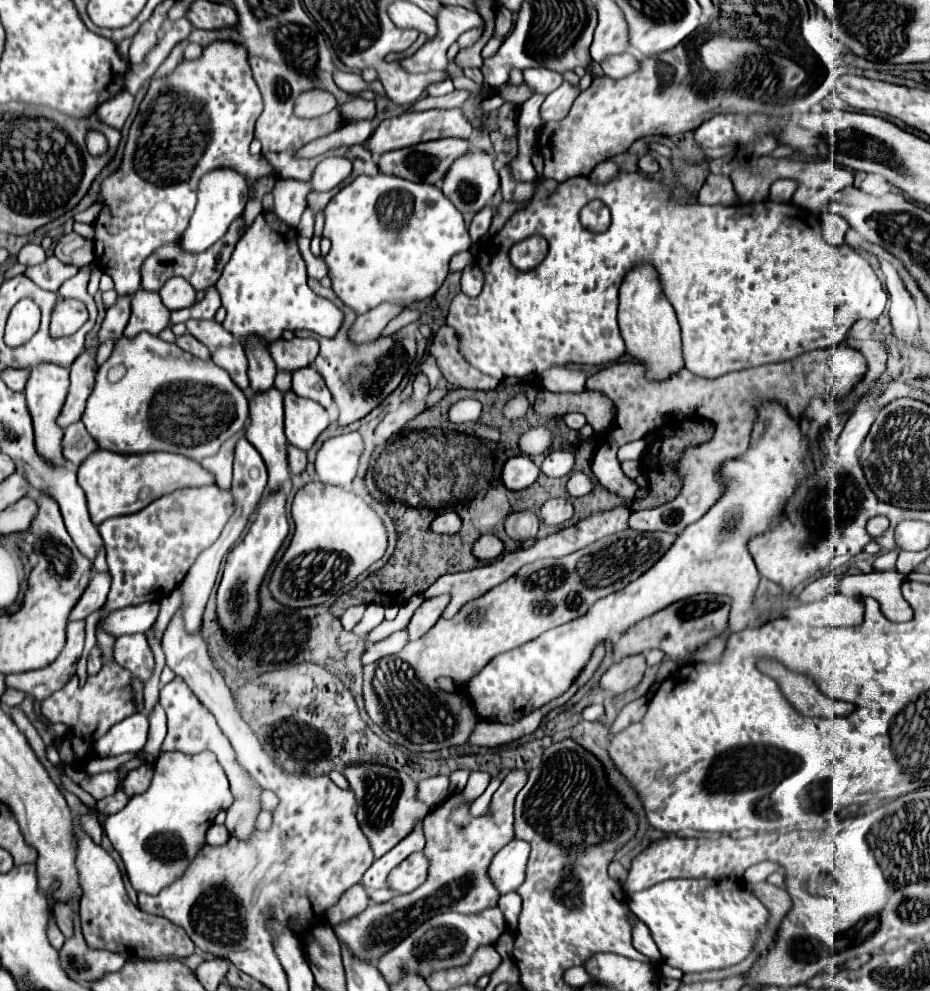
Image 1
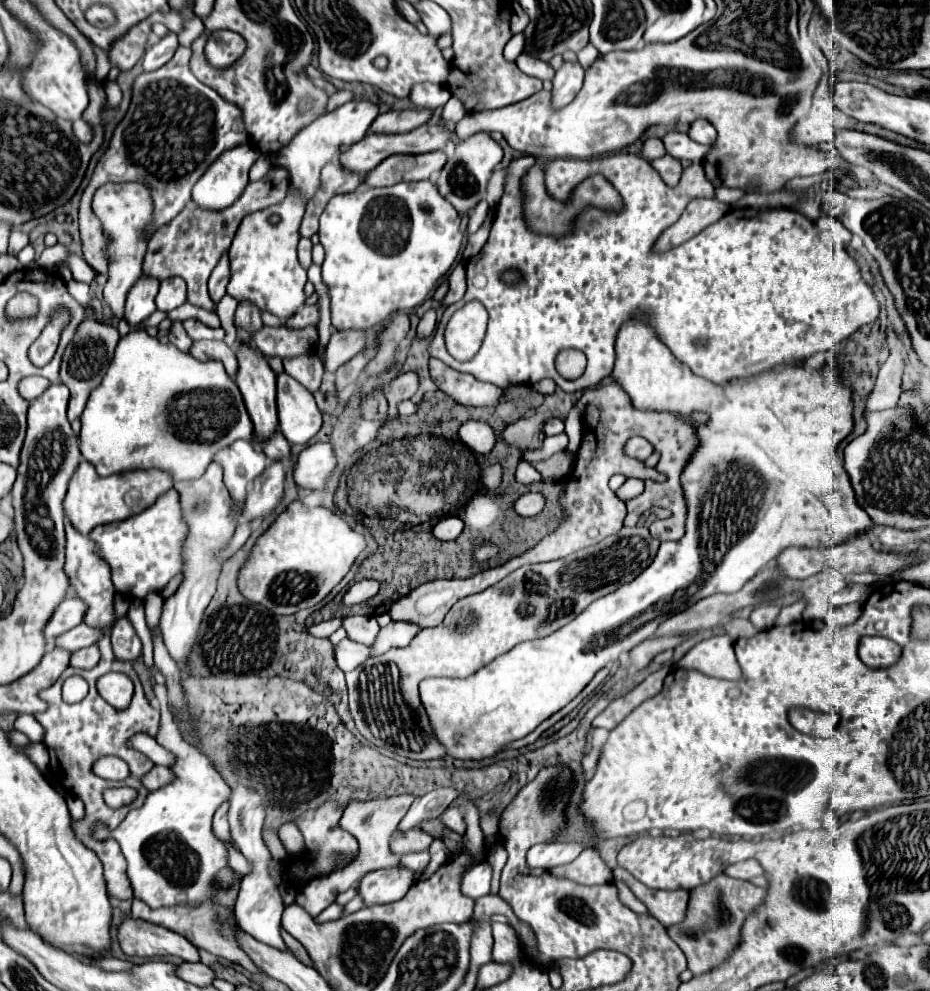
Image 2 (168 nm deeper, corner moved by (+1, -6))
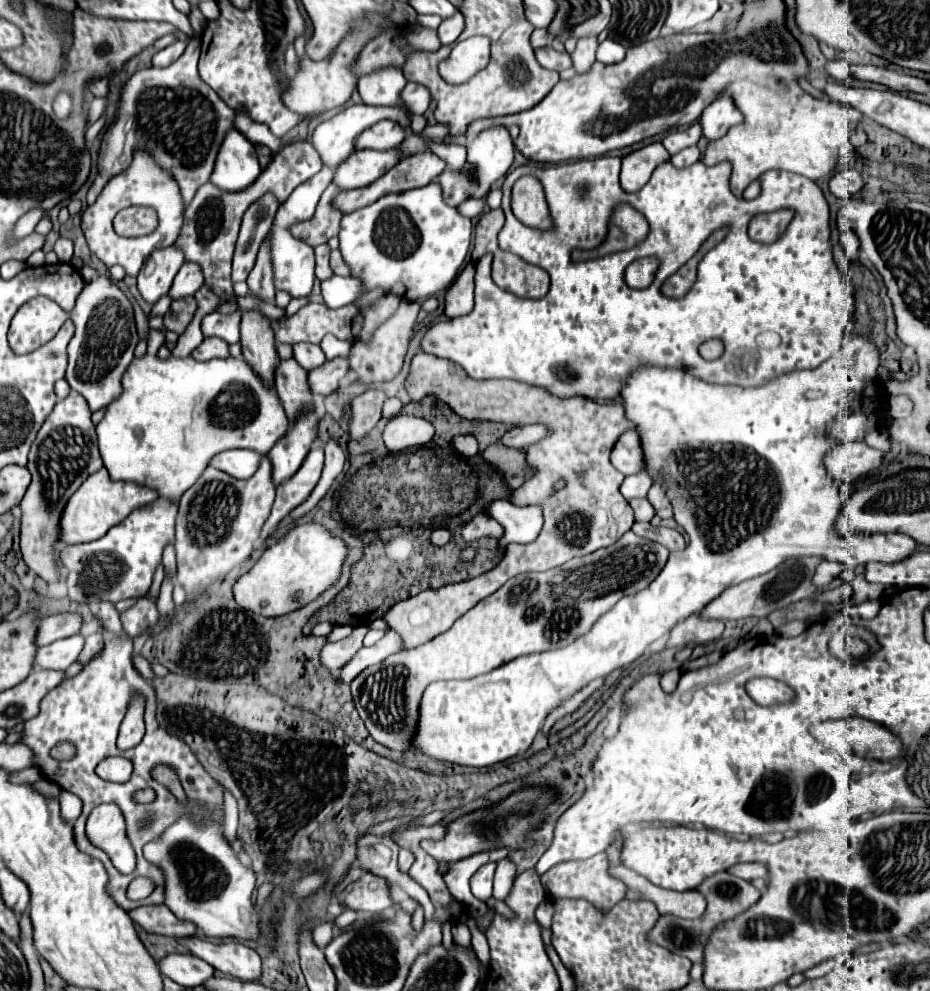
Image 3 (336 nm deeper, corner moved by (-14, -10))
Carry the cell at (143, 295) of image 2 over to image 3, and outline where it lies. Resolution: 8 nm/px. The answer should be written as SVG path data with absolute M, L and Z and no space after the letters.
M163 247L159 251L153 251L147 257L147 263L143 265L143 271L137 275L137 285L145 301L157 303L157 299L165 293L169 293L173 277L185 263L183 251L179 247Z

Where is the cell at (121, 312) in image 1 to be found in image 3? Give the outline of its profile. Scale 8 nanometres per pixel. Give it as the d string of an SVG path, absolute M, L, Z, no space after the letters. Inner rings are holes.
M135 151L135 159L131 161L131 167L127 167L127 171L111 177L109 183L99 193L99 199L81 213L81 231L87 239L89 249L103 263L119 263L125 267L127 275L135 277L139 273L139 269L143 267L143 261L149 257L149 253L153 249L169 247L175 243L175 239L179 237L181 225L183 225L183 211L185 211L185 203L183 203L183 197L179 195L179 185L175 183L175 177L171 175L171 171L163 171L163 167L159 167L155 163L155 159L151 159L151 155L147 155L147 151ZM129 205L153 207L159 215L159 227L153 233L149 233L147 237L137 237L137 239L119 237L113 231L113 217L117 215L117 211L121 211Z

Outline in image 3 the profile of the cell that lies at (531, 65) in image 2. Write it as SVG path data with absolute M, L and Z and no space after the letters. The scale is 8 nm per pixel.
M539 47L539 49L535 49L535 57L545 69L563 71L563 69L571 67L571 55L567 51L555 51L551 47Z

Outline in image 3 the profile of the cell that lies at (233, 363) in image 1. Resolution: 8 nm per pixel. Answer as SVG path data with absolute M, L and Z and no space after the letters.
M205 337L203 343L191 353L191 357L199 359L199 361L209 361L213 357L229 357L227 343L219 337Z

